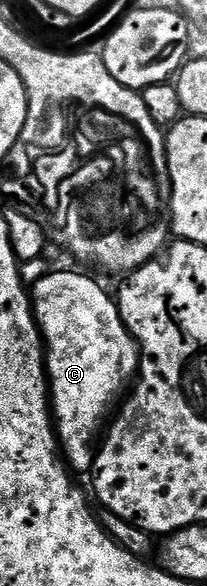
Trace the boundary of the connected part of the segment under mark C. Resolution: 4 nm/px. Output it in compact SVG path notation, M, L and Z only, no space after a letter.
M52 272L37 282L36 289L33 287L30 295L46 349L48 391L56 439L60 442L62 456L69 469L76 474L88 474L96 462L97 449L94 445L105 435L106 421L117 411L122 397L129 391L130 382L137 379L140 371L140 348L122 322L120 306L113 293L111 296L98 281L91 280L80 272Z

